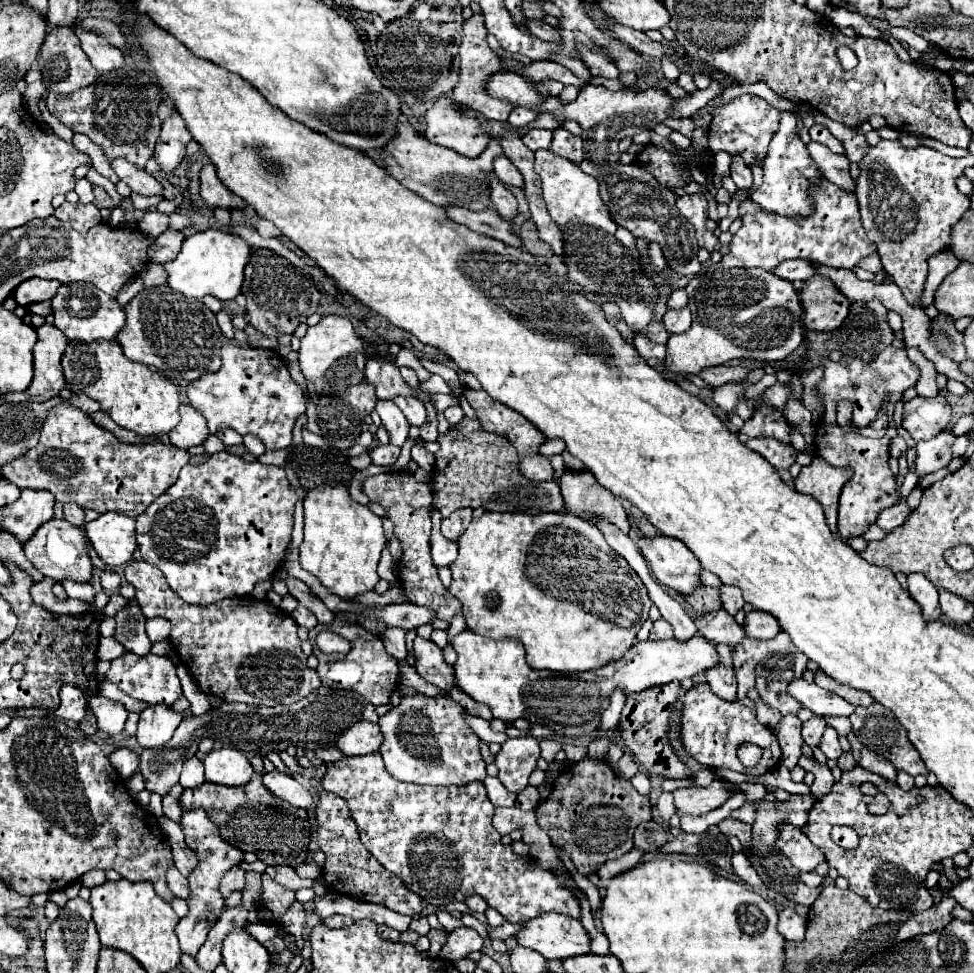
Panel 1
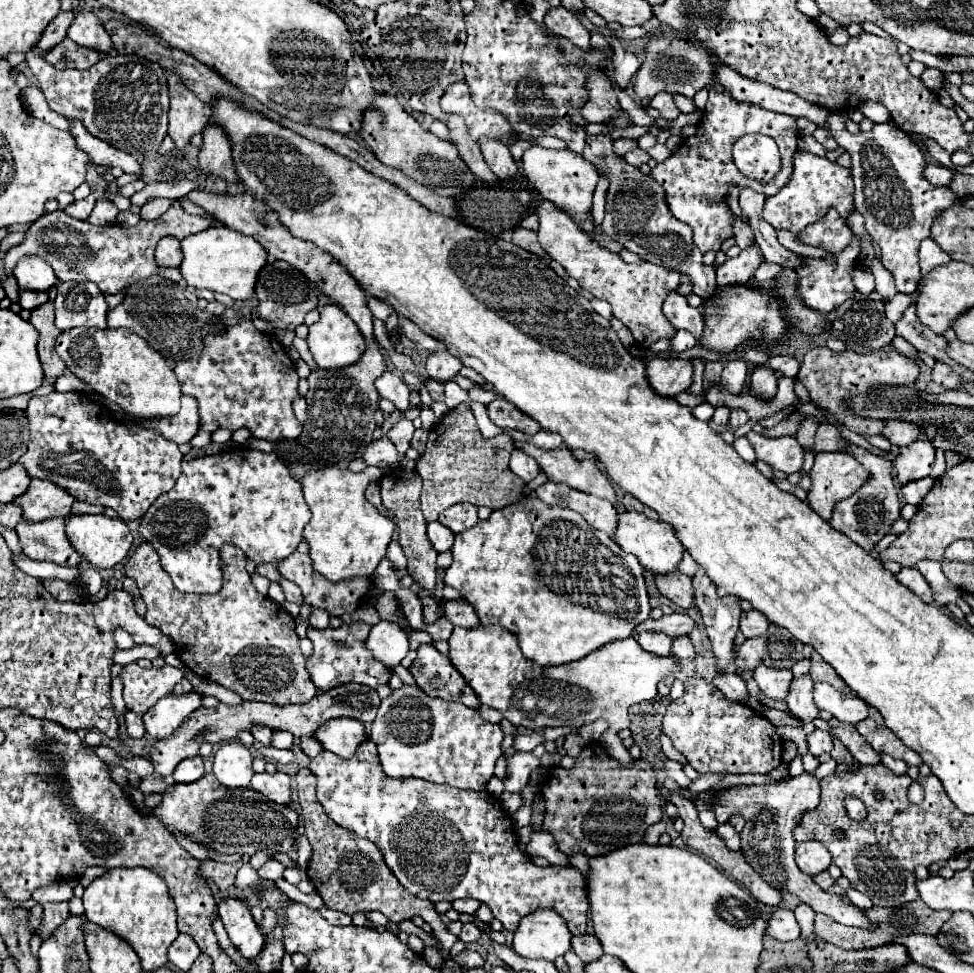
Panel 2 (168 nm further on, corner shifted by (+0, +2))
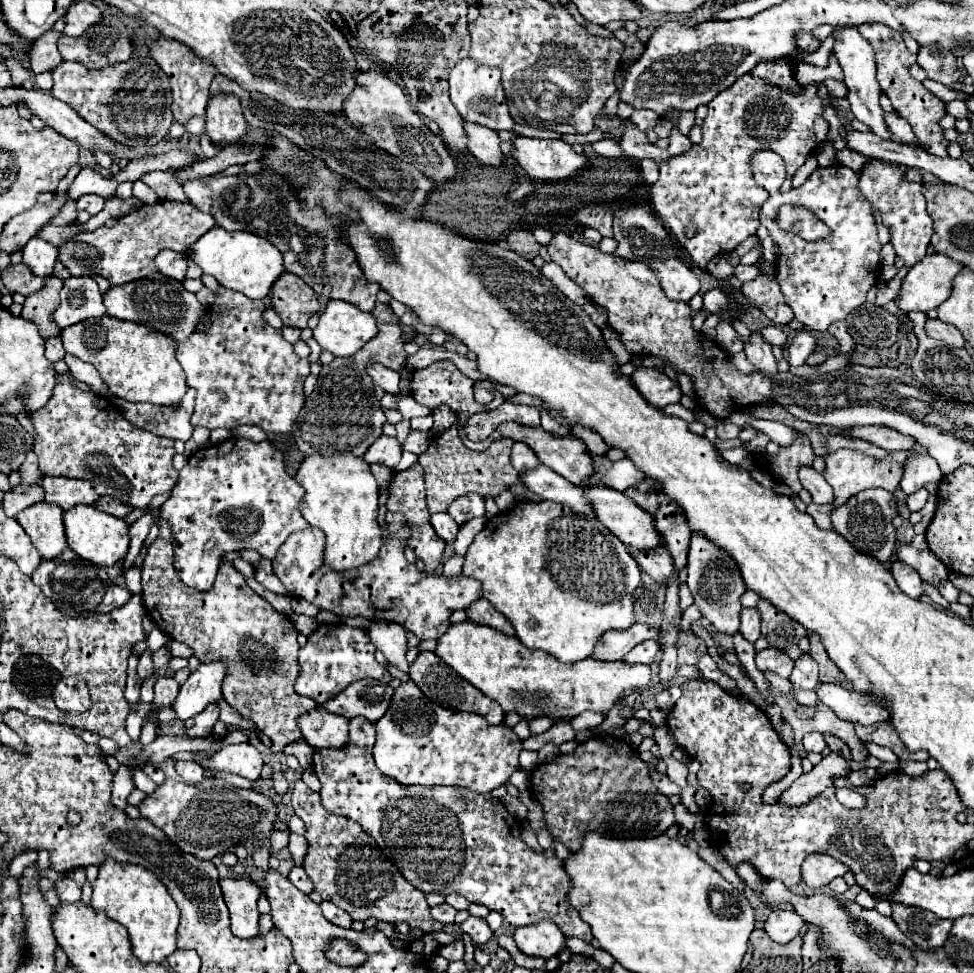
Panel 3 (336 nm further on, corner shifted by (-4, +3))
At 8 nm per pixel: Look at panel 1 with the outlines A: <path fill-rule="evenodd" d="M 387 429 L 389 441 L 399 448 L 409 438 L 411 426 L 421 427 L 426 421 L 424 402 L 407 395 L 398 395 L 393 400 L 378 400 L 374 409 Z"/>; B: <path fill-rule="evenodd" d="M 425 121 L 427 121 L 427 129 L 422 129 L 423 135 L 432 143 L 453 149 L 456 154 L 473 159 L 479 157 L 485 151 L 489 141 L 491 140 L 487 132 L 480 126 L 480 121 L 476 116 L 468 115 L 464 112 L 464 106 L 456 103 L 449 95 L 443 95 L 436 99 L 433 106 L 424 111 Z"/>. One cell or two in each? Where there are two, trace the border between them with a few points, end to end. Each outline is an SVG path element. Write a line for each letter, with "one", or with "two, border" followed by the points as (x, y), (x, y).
A: two, border (393, 400), (406, 420), (412, 425)
B: one

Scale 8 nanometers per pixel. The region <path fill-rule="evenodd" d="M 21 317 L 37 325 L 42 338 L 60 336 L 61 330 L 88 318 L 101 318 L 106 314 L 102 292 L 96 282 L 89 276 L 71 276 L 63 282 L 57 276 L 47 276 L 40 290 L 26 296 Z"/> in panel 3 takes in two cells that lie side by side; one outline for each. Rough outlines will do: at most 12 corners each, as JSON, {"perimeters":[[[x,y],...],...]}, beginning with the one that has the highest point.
{"perimeters":[[[47,276],[26,296],[21,317],[42,338],[60,336],[53,312],[63,280]],[[71,276],[53,312],[61,330],[106,314],[89,276]]]}

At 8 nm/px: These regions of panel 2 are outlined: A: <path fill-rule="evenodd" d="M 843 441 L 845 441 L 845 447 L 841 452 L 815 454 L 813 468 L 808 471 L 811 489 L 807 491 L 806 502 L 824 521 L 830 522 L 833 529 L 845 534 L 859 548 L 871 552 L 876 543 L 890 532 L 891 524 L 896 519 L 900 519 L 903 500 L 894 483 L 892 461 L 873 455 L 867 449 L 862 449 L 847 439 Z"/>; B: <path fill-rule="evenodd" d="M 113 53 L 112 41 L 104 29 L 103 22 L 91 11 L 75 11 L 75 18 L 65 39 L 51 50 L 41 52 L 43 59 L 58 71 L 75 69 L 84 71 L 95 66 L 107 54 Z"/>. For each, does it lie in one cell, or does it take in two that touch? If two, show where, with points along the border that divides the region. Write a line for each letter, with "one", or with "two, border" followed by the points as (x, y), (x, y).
A: two, border (841, 452), (850, 454), (865, 469), (868, 477), (849, 496), (833, 506), (830, 521)
B: two, border (65, 36), (71, 38), (78, 45), (86, 46), (102, 55)

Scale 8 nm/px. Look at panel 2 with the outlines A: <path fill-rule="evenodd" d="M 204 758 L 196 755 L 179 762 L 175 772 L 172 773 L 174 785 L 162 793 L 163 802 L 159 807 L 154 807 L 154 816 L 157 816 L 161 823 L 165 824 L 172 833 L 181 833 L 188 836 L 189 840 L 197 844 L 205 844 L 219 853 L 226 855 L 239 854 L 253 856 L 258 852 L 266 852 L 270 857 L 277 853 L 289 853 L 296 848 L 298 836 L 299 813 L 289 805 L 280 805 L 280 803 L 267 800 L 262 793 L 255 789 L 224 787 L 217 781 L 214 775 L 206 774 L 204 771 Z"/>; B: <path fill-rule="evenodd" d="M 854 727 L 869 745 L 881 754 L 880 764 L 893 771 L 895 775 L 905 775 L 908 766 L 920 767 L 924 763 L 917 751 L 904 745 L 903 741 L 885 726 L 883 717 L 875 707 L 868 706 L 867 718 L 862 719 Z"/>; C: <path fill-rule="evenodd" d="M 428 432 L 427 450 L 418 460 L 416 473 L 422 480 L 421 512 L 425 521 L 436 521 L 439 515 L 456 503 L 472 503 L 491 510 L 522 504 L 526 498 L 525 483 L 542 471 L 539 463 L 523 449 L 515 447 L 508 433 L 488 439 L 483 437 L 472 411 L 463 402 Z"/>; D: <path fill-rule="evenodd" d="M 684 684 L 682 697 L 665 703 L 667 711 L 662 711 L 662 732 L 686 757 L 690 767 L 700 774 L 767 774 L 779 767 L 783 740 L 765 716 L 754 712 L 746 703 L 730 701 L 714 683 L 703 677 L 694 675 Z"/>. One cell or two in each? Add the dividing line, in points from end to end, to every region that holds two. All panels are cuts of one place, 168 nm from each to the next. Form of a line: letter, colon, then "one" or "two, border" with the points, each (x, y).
A: two, border (206, 774), (193, 782), (174, 784)
B: two, border (881, 754), (889, 754), (908, 765)
C: two, border (515, 447), (510, 454), (508, 467), (524, 483)
D: one

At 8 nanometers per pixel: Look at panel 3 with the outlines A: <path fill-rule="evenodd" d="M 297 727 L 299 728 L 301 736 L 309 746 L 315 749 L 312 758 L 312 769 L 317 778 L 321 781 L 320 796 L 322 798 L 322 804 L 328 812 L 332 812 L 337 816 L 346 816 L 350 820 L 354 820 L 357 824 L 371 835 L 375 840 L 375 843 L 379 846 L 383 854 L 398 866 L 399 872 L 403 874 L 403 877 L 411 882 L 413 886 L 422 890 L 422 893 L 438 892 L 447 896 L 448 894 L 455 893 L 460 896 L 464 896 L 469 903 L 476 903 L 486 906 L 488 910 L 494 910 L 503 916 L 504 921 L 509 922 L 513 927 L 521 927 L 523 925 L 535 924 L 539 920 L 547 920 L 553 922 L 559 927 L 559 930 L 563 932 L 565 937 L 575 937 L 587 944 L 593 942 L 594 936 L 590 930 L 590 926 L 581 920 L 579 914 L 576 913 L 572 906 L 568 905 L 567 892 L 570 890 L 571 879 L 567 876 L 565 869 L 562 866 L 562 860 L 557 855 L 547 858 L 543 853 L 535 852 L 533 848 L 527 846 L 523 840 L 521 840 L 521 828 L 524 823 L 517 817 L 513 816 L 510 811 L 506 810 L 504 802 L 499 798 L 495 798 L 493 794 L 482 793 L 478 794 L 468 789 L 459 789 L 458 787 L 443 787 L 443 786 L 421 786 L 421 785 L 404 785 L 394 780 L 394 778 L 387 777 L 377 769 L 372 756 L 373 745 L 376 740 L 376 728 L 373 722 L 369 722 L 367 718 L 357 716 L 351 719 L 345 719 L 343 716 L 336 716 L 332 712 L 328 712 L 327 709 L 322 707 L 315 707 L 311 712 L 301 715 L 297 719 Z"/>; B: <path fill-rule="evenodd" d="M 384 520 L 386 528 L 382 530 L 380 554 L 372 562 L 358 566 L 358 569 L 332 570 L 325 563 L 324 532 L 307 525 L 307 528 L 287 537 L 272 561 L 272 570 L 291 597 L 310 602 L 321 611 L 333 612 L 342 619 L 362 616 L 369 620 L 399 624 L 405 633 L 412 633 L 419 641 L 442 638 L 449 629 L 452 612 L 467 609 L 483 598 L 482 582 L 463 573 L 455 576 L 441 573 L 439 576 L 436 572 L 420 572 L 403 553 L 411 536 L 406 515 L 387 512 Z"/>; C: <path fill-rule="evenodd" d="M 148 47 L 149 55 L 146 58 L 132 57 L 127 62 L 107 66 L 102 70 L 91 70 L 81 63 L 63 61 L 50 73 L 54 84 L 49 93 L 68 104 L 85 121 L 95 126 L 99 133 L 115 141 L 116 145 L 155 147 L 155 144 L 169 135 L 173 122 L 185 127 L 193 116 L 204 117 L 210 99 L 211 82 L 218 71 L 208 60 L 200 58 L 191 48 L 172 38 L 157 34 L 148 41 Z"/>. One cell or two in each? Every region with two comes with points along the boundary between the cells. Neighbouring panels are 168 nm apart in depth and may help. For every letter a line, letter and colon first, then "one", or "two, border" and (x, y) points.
A: two, border (348, 719), (347, 738), (341, 746), (315, 749)
B: one
C: two, border (150, 54), (150, 57), (168, 79), (171, 97), (170, 110), (174, 121)

